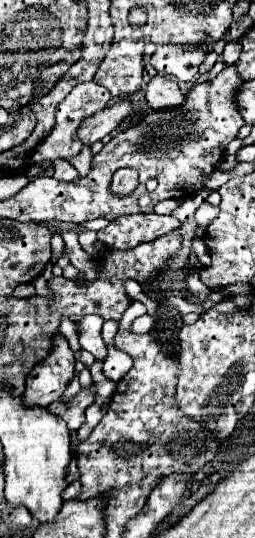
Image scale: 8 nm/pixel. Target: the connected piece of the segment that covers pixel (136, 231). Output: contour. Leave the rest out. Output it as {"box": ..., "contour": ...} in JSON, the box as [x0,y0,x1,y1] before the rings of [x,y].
{"box":[98,214,180,250],"contour":[[[130,214],[112,220],[98,232],[98,240],[112,250],[128,250],[144,242],[152,242],[166,232],[180,228],[180,220],[160,214]]]}

